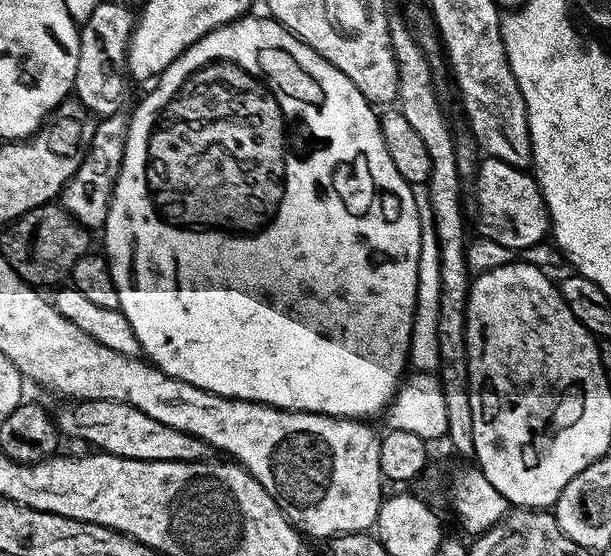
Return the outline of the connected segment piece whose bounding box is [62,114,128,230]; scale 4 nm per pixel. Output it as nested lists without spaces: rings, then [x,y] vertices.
[[[123,115],[108,116],[99,121],[96,133],[91,133],[86,144],[84,160],[65,186],[62,193],[62,207],[79,222],[82,227],[89,230],[103,229],[108,217],[108,202],[112,198],[112,188],[122,166],[122,154],[126,146],[128,121]]]

